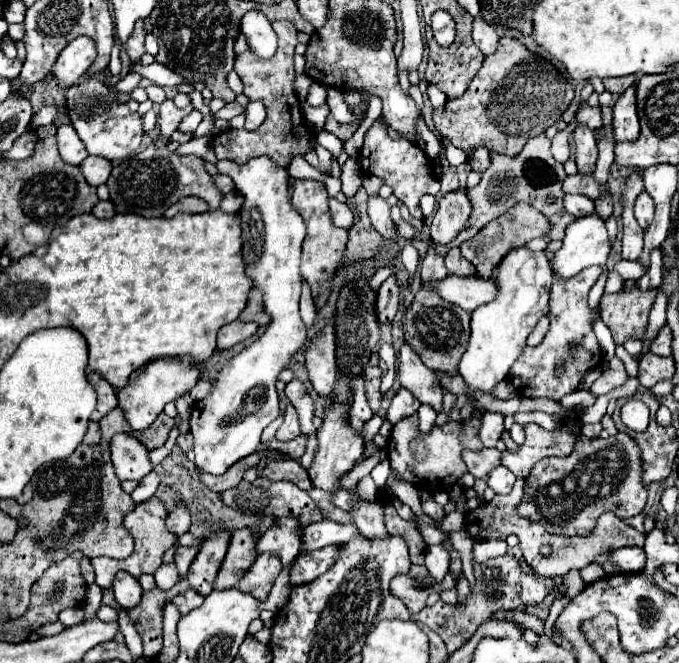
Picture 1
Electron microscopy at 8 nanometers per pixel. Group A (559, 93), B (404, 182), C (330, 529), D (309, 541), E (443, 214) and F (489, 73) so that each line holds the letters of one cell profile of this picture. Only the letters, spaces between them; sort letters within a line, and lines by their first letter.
A F
B
C D
E

